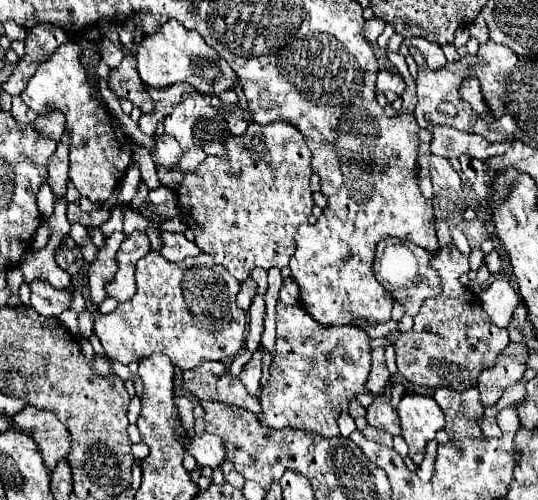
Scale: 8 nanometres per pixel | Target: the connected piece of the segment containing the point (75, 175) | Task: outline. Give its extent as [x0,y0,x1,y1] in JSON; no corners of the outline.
[21,42,133,204]

